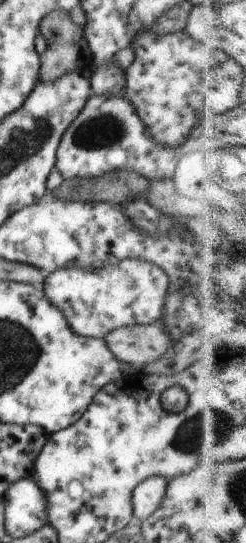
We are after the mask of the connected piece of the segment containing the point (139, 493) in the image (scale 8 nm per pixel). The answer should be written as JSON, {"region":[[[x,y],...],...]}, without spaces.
{"region":[[[151,476],[140,482],[132,492],[132,516],[144,521],[160,507],[165,496],[167,480],[163,476]]]}

